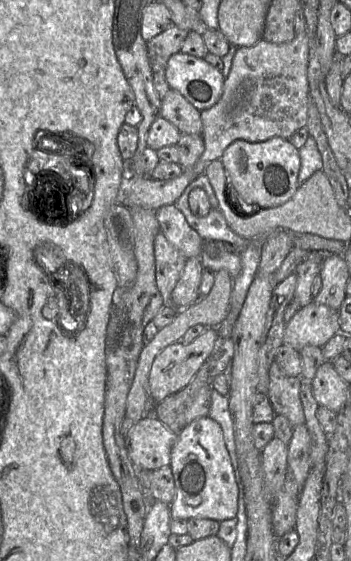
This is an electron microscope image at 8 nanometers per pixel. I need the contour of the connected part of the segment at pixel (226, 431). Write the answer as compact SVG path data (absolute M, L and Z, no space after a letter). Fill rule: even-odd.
M214 389L211 392L211 407L209 415L222 428L225 444L231 456L234 470L240 470L236 454L234 423L229 410L229 400L227 395L221 395Z

